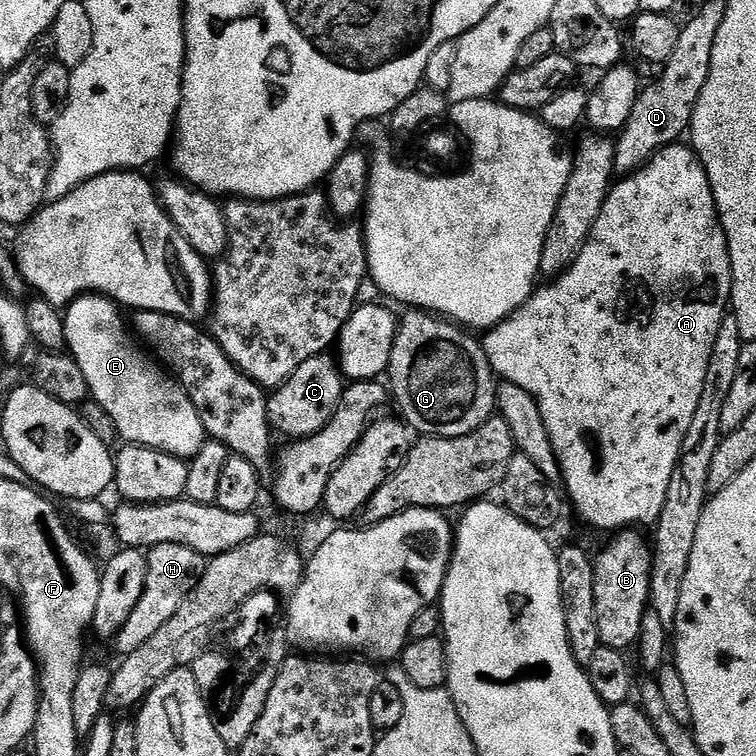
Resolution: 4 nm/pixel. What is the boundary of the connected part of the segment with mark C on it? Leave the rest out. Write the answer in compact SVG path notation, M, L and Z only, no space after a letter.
M321 354L302 362L302 366L298 366L298 370L294 370L294 374L290 374L290 378L286 378L286 382L268 396L269 425L288 436L284 438L289 441L305 440L308 436L318 434L318 430L332 421L334 410L338 410L346 380L337 361L330 357L331 355Z

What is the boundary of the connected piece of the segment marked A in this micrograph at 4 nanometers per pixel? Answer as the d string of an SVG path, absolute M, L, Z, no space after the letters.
M684 142L671 144L669 148L654 153L644 167L617 179L598 214L598 222L594 222L590 230L588 242L561 276L545 284L548 284L545 288L537 287L532 297L521 308L514 310L514 314L483 333L482 345L489 365L501 381L522 386L522 390L536 397L542 422L546 422L546 431L550 434L554 454L560 463L560 473L564 475L563 487L568 488L567 499L570 504L572 499L578 515L588 516L589 522L596 528L611 530L640 526L636 524L655 525L662 514L662 502L666 502L666 490L670 487L670 474L674 474L674 466L682 450L682 438L686 438L686 430L690 430L690 422L694 419L694 410L698 410L698 398L702 398L702 385L706 379L706 365L710 363L710 350L714 350L714 338L729 311L732 298L728 239L720 225L714 190L710 190L710 178L696 151Z

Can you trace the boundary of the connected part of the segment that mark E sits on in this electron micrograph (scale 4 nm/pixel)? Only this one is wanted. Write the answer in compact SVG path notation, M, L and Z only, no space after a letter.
M99 294L79 296L73 300L64 312L67 351L78 362L78 366L82 366L91 399L99 402L102 410L106 410L106 414L114 418L114 426L121 441L156 448L159 452L177 456L179 460L191 461L192 457L198 454L198 450L202 450L206 439L202 418L183 388L137 343L129 325L128 328L124 325L119 311L121 312L121 309L116 301Z

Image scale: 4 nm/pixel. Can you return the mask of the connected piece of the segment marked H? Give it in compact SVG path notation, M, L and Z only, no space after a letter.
M159 544L147 549L148 573L146 574L145 592L138 606L130 614L126 624L122 626L114 639L114 645L121 657L134 654L138 646L143 646L171 616L178 611L178 606L186 602L186 594L194 590L194 586L202 578L206 557L190 550L185 544Z

